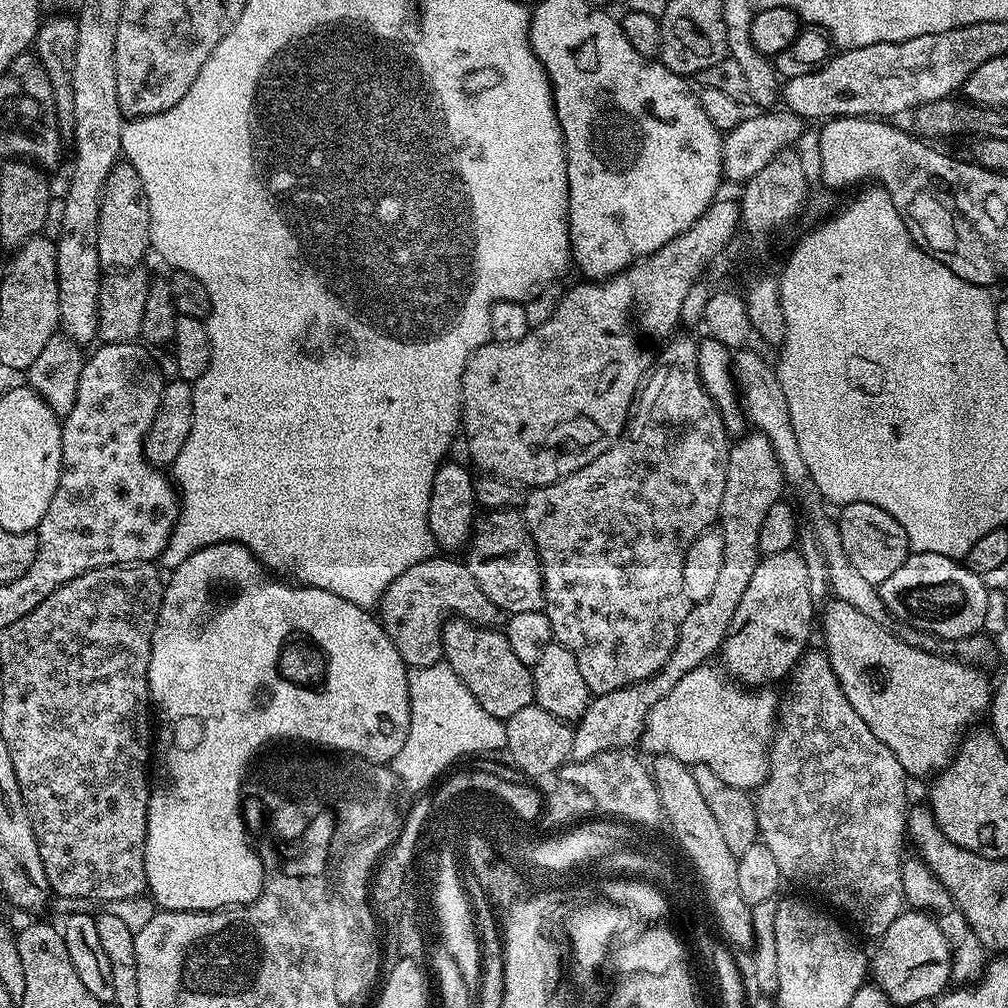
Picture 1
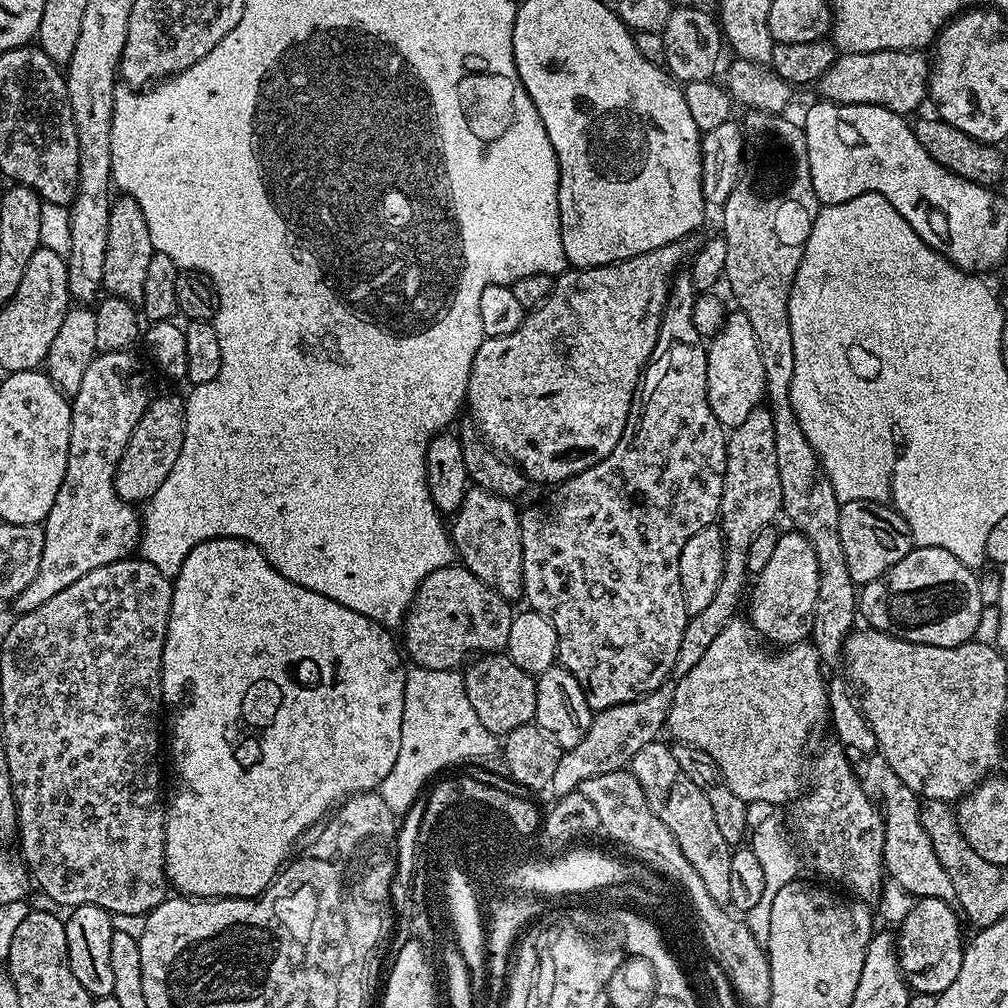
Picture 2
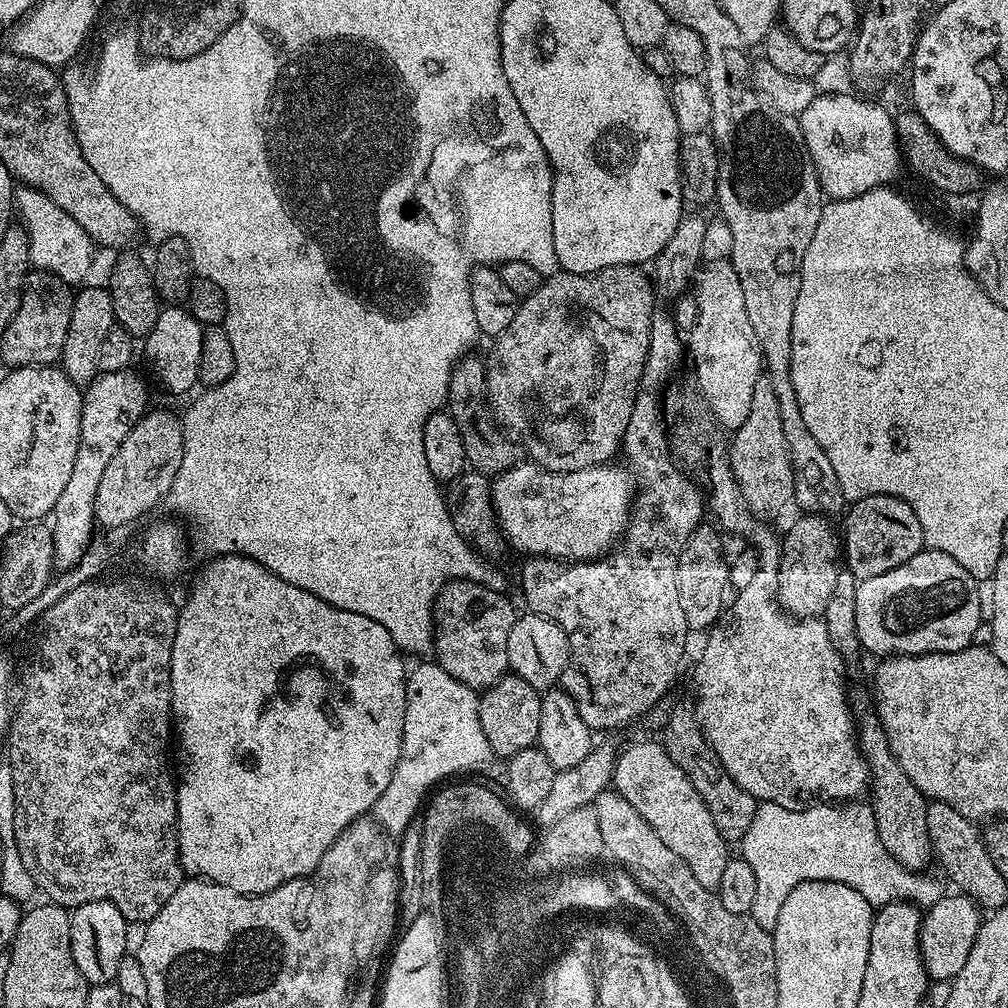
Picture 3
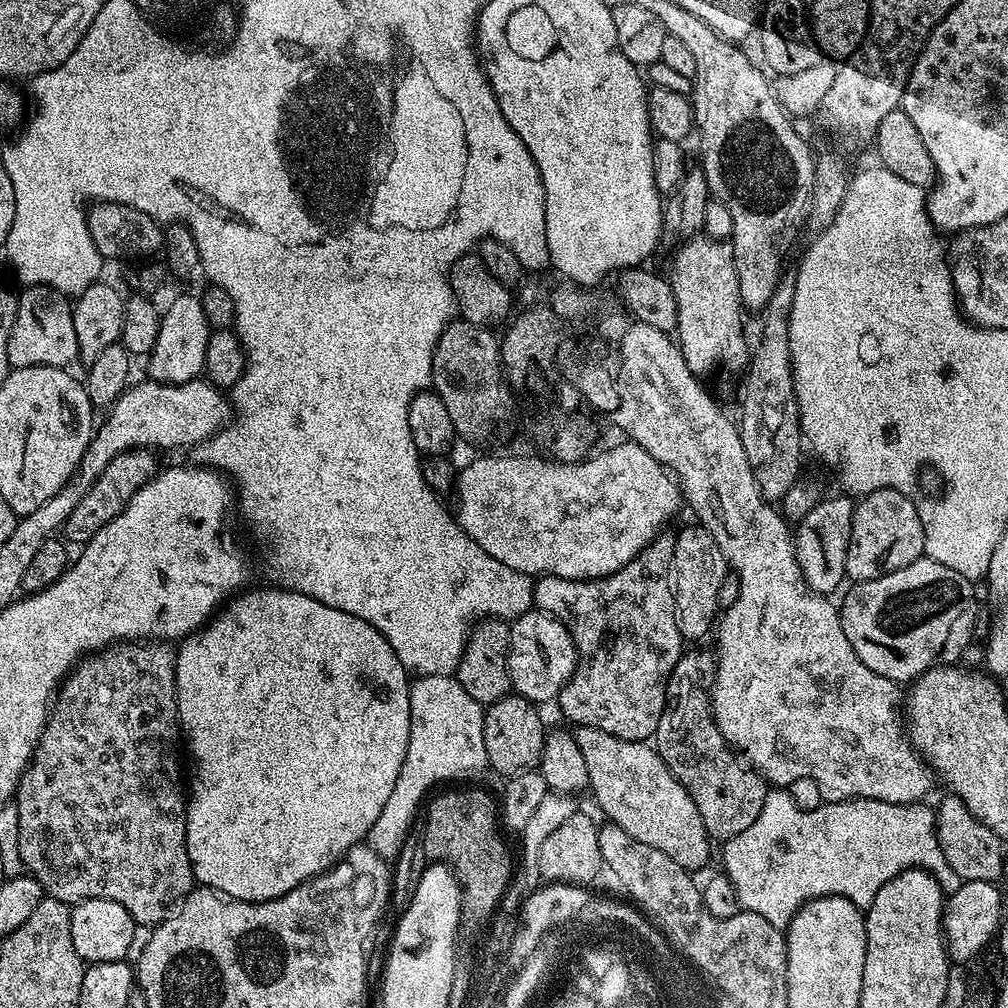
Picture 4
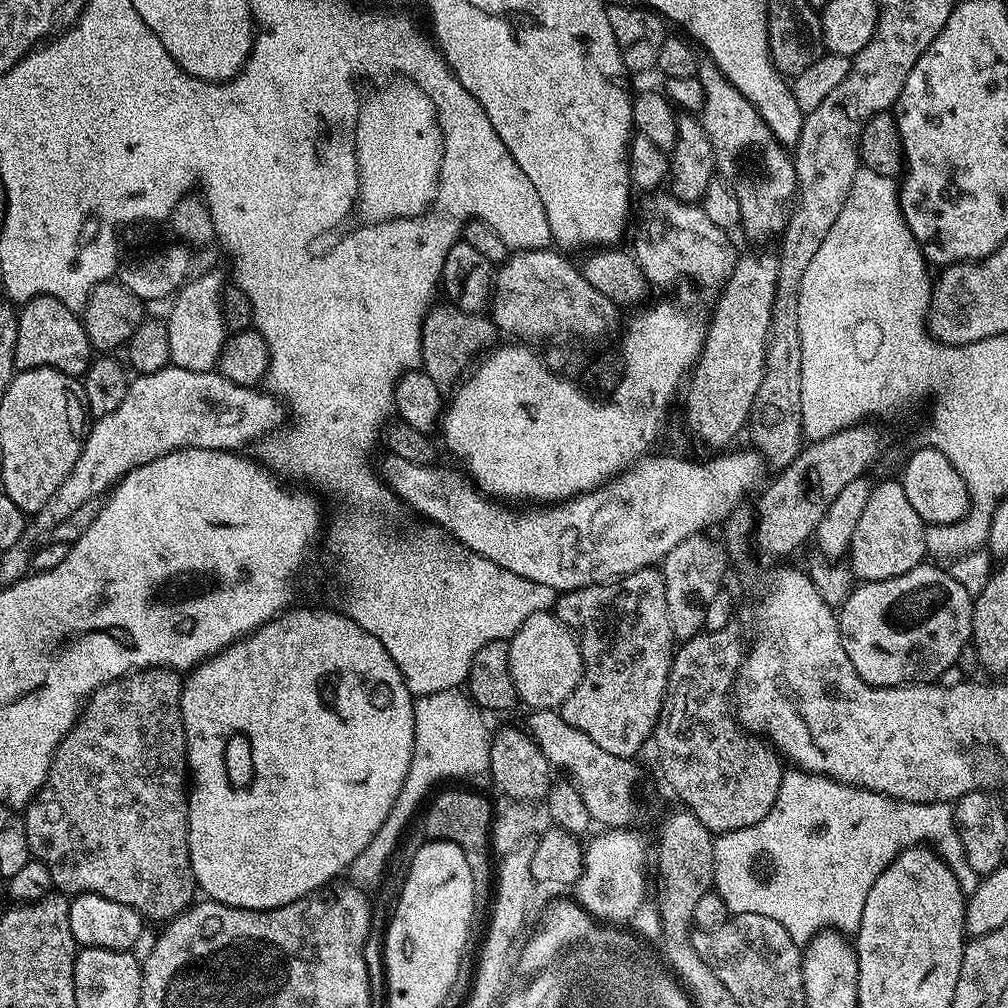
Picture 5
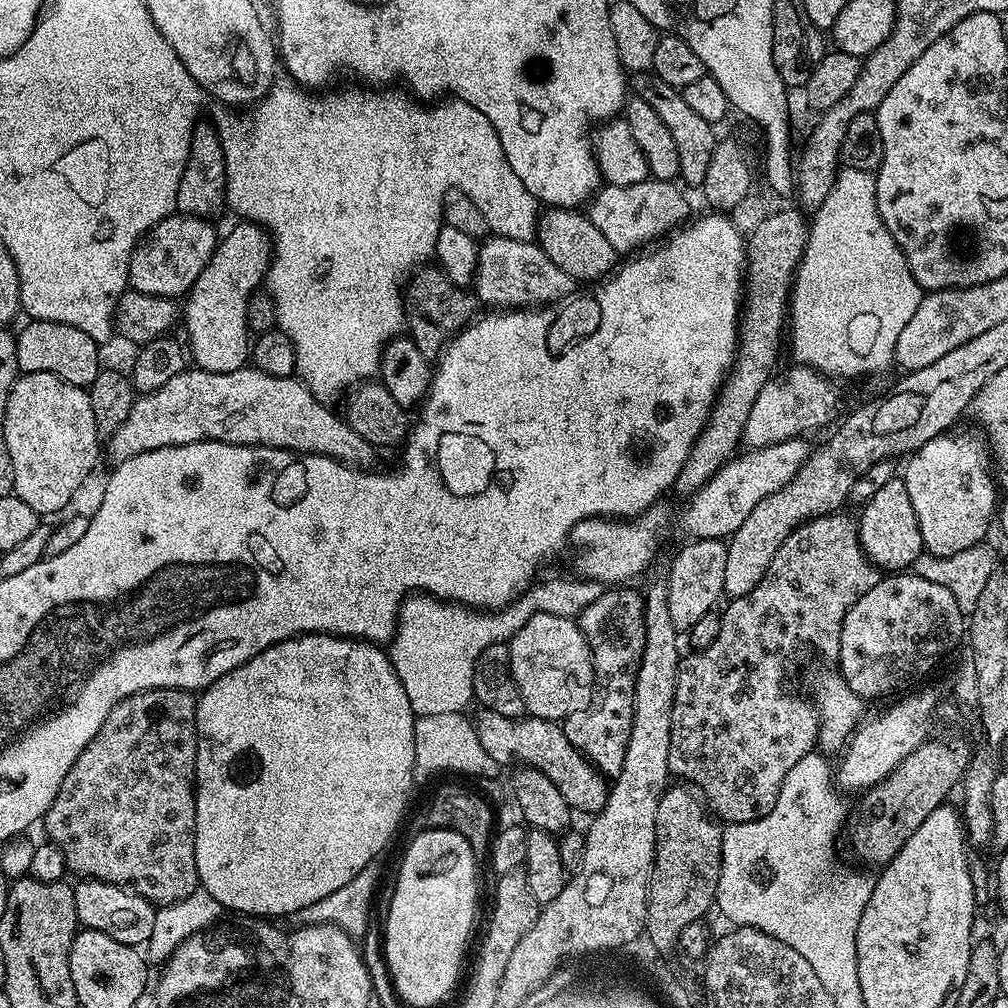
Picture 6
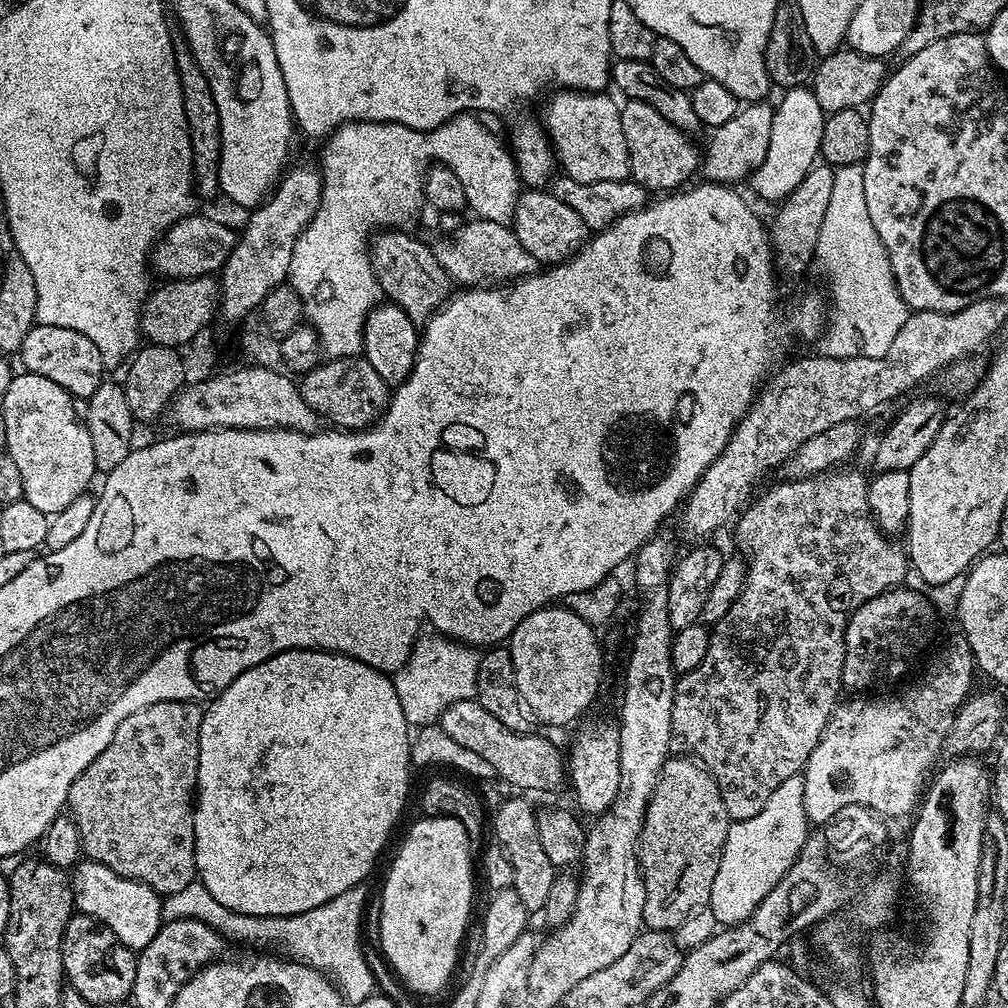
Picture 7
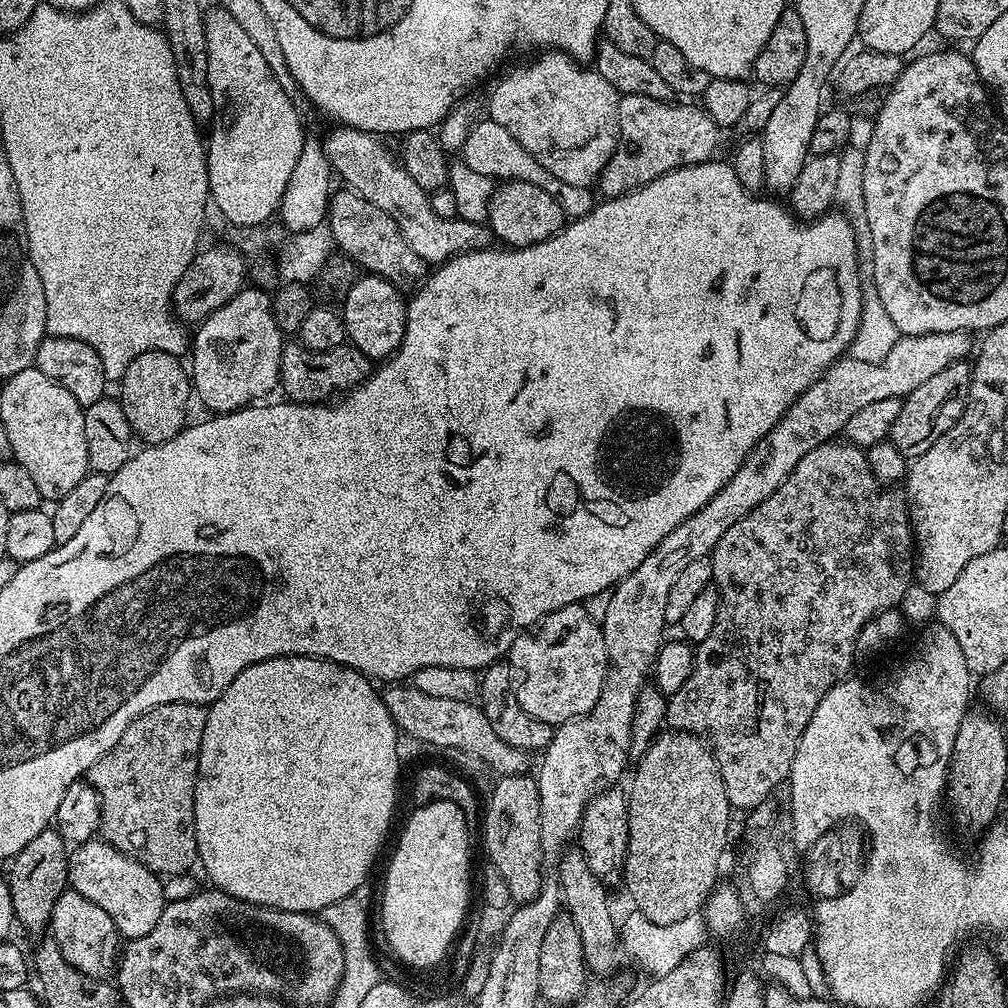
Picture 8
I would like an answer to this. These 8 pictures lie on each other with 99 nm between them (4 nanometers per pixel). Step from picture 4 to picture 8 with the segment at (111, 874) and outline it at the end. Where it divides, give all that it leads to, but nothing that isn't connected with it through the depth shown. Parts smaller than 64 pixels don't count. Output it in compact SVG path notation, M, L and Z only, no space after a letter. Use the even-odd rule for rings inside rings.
M174 702L173 704L163 704L157 708L151 708L149 712L130 722L130 726L126 726L126 730L122 734L122 738L118 738L118 742L107 752L102 754L102 758L98 758L98 762L94 762L94 766L86 773L86 779L92 785L92 789L98 794L100 799L100 831L99 835L110 846L114 846L118 850L122 850L122 854L126 854L130 858L134 858L138 862L142 862L142 866L146 866L146 870L155 872L161 878L169 876L182 876L193 871L198 864L196 854L196 827L194 826L194 794L196 793L196 778L200 774L200 747L202 746L202 730L206 728L207 711L201 705L187 704L186 702Z

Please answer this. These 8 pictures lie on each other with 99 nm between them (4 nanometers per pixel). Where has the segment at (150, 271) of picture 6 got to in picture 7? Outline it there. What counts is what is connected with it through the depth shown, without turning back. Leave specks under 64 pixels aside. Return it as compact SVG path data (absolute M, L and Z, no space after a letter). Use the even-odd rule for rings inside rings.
M191 213L169 225L153 247L150 262L153 271L168 280L189 280L217 273L233 252L238 234L222 221L210 216Z

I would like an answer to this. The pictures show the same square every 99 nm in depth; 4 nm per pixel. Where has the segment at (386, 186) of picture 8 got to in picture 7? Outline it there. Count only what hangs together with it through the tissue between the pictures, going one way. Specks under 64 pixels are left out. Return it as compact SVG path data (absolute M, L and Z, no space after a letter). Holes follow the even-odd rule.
M487 217L472 218L472 221L461 223L458 231L442 236L442 239L433 242L432 249L438 262L447 270L449 276L462 286L480 286L487 282L511 282L537 271L538 265L532 254L527 253L507 224L490 222Z

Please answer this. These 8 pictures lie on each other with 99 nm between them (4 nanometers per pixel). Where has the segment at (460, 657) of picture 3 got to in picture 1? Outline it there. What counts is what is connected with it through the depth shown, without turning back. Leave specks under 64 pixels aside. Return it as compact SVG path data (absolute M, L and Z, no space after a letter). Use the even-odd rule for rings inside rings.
M437 554L431 560L423 560L410 570L398 574L384 592L378 605L378 619L386 630L394 650L409 669L429 668L441 663L444 654L444 626L450 618L459 617L471 624L492 626L502 616L500 609L486 598L486 590L474 582L467 563L447 560L444 554Z

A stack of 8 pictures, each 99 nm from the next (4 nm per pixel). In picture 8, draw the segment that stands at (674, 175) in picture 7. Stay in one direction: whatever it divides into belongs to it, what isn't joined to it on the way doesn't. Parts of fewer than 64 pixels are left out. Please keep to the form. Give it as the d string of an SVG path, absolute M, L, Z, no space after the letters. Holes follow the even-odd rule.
M637 92L621 96L618 106L620 137L614 154L598 177L598 192L600 188L601 197L624 196L654 182L654 178L662 178L662 174L670 170L701 164L717 155L716 143L722 132L710 114L696 102L676 103L655 100Z

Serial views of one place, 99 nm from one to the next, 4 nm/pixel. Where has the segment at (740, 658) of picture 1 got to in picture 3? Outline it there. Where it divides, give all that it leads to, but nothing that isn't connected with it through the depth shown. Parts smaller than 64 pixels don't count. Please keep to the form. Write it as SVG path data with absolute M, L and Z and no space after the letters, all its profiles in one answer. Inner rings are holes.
M804 514L799 517L801 520L796 520L788 528L788 533L783 533L782 543L780 545L780 569L778 570L778 588L780 590L780 606L788 613L789 616L797 618L820 618L823 617L826 610L826 602L830 602L830 594L834 594L834 582L838 582L838 574L842 570L842 540L836 532L832 529L833 521L826 516L814 516L811 514Z

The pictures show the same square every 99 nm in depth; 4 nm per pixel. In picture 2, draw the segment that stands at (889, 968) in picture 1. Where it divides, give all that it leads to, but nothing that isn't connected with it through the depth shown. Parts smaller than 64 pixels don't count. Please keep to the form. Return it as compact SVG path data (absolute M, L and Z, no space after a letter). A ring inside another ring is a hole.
M919 898L899 924L896 952L900 956L900 968L910 978L913 993L925 992L937 997L958 978L966 943L966 936L960 933L959 919L957 909L946 906L942 898Z

